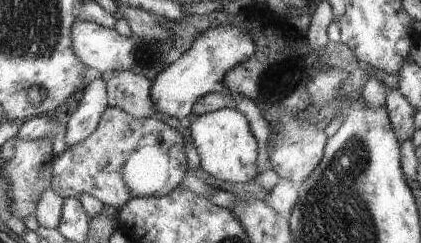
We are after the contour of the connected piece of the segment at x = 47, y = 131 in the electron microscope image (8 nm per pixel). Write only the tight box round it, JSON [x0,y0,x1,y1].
[17,115,66,159]

